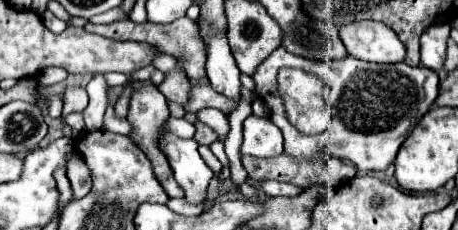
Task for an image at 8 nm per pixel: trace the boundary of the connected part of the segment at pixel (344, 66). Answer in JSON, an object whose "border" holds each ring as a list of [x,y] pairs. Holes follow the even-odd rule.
{"border":[[[279,47],[257,67],[253,75],[257,93],[263,101],[267,101],[269,95],[277,95],[277,71],[281,67],[299,67],[319,75],[329,87],[325,101],[333,113],[331,125],[313,137],[293,133],[293,125],[287,117],[283,117],[283,111],[271,113],[271,121],[283,133],[287,155],[293,155],[295,159],[313,159],[313,155],[325,151],[335,159],[349,159],[359,171],[385,171],[395,161],[399,147],[419,125],[439,93],[437,73],[425,67],[409,67],[407,63],[379,65],[355,59],[351,55],[333,61],[311,61]],[[303,141],[307,141],[307,149],[315,153],[305,153],[305,147],[301,145]]]}

